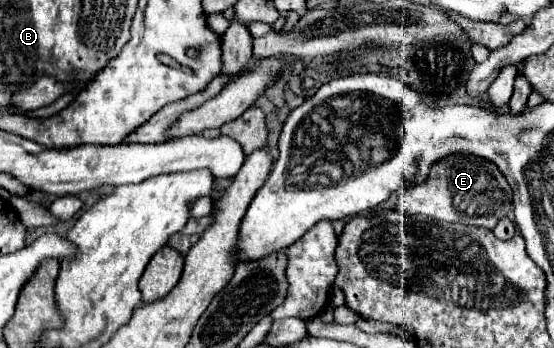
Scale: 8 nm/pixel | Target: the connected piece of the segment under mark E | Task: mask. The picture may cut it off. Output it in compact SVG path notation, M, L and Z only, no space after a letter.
M448 155L448 159L442 159L436 163L436 167L432 167L428 183L420 183L420 187L408 187L400 195L396 211L404 215L418 213L446 223L494 229L498 219L512 211L512 187L504 179L502 171L494 163L488 163L488 159L480 159L476 155Z

